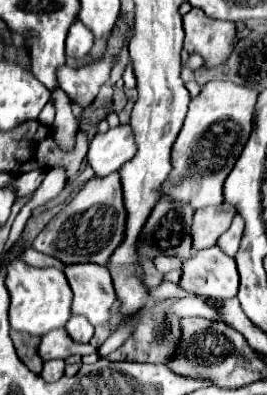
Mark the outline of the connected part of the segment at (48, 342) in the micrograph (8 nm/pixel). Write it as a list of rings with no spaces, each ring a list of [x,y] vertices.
[[[55,329],[55,331],[47,333],[47,335],[41,339],[37,353],[39,353],[39,357],[41,357],[43,361],[49,361],[49,359],[55,359],[55,357],[63,357],[63,359],[65,359],[65,357],[69,357],[71,353],[79,353],[79,355],[97,353],[97,348],[89,343],[77,345],[75,341],[69,339],[69,335],[67,335],[65,329]]]

